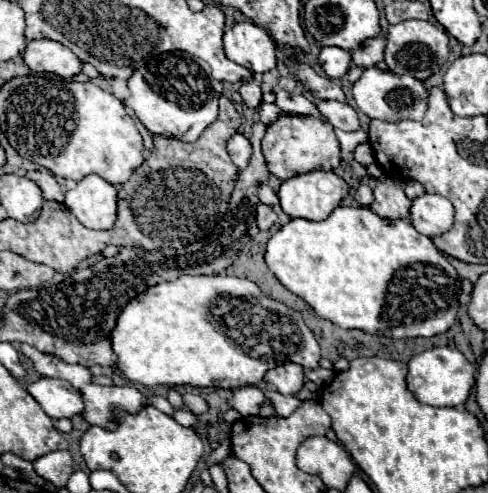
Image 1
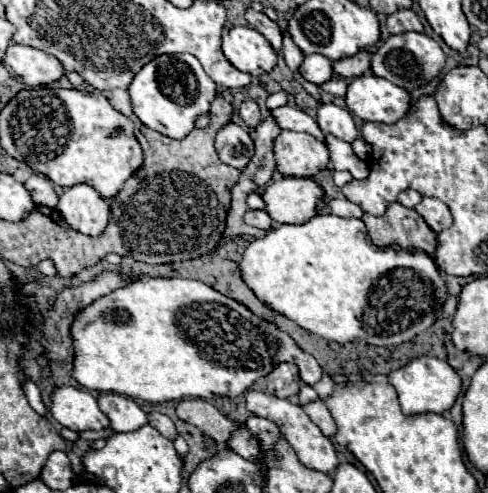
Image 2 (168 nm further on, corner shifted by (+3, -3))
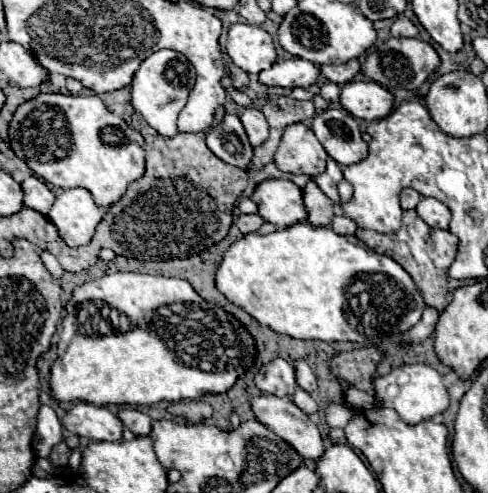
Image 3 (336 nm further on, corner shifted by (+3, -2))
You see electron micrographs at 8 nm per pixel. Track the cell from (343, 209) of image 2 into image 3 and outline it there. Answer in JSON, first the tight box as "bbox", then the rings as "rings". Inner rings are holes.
{"bbox":[331,215,357,235],"rings":[[[345,215],[333,217],[331,227],[333,227],[333,231],[335,231],[337,235],[353,235],[353,233],[357,231],[357,225],[355,225],[349,217],[345,217]]]}

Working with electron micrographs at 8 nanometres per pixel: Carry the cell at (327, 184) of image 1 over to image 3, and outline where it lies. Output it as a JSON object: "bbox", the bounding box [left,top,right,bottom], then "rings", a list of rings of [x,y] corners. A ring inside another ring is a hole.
{"bbox":[251,179,307,229],"rings":[[[287,179],[261,181],[251,199],[257,205],[257,215],[273,223],[277,229],[285,229],[307,217],[301,189]]]}

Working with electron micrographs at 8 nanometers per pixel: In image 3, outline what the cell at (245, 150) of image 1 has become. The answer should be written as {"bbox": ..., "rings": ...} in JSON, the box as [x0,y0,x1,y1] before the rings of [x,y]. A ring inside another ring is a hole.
{"bbox":[207,115,253,169],"rings":[[[225,115],[217,127],[211,127],[207,133],[207,147],[221,161],[247,169],[253,157],[253,147],[245,135],[245,129],[237,115]]]}

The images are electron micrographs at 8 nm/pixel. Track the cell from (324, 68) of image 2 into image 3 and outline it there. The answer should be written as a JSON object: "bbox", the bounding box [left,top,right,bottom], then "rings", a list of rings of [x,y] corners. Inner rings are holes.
{"bbox":[259,57,319,89],"rings":[[[291,57],[287,61],[275,63],[267,71],[261,71],[259,83],[267,85],[267,87],[295,89],[295,87],[311,87],[317,81],[317,77],[319,77],[319,69],[313,63]]]}

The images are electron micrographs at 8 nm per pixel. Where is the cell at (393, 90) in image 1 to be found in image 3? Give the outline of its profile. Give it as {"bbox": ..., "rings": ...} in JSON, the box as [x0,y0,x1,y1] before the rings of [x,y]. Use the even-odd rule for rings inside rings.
{"bbox":[339,79,393,121],"rings":[[[371,79],[349,81],[345,83],[345,87],[341,87],[339,103],[357,119],[377,121],[389,115],[393,107],[393,95]]]}

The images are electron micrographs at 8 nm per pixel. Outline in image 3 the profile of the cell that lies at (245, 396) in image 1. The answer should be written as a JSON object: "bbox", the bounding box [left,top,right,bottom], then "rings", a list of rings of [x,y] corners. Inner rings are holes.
{"bbox":[251,393,325,461],"rings":[[[263,393],[251,399],[251,409],[257,421],[285,439],[305,459],[315,461],[325,451],[317,425],[289,397]]]}

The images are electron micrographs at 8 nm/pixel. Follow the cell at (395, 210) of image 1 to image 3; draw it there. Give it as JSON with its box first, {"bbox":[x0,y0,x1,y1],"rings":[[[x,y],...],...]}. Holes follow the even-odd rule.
{"bbox":[355,211,459,311],"rings":[[[403,211],[403,225],[397,233],[383,235],[377,231],[357,229],[355,237],[361,239],[371,251],[387,255],[393,261],[397,261],[413,279],[413,283],[415,283],[417,291],[421,293],[427,307],[433,307],[437,311],[443,311],[447,307],[447,299],[445,299],[445,295],[447,295],[447,271],[449,271],[449,265],[453,263],[453,259],[457,257],[457,247],[459,247],[459,239],[451,231],[429,227],[417,215],[417,211]]]}

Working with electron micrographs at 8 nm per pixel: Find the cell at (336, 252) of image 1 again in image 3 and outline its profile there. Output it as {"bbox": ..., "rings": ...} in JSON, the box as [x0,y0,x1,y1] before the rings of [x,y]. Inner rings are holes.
{"bbox":[215,221,425,345],"rings":[[[305,221],[269,235],[249,233],[237,239],[223,253],[215,271],[215,287],[257,323],[295,339],[335,339],[377,345],[379,337],[397,337],[409,331],[425,309],[407,271],[393,259],[367,249],[357,237],[341,237],[331,227],[311,227]]]}

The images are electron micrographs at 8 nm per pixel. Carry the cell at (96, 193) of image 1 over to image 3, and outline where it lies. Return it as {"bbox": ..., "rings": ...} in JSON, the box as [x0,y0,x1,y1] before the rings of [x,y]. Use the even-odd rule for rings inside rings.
{"bbox":[47,187,103,247],"rings":[[[75,187],[57,195],[47,219],[69,247],[81,247],[93,239],[95,227],[103,219],[103,209],[95,205],[89,191]]]}

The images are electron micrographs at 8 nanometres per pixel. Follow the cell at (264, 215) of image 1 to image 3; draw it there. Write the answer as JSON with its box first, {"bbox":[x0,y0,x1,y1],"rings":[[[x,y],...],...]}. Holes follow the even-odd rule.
{"bbox":[237,215,263,233],"rings":[[[239,215],[237,227],[241,233],[253,233],[263,225],[263,219],[259,215]]]}

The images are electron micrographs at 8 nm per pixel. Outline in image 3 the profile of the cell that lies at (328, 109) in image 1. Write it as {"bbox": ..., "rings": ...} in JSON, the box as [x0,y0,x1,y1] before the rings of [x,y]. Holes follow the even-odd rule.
{"bbox":[311,109,369,167],"rings":[[[343,109],[317,113],[311,129],[325,147],[327,155],[343,167],[359,163],[369,155],[369,147],[361,137],[359,123]]]}

